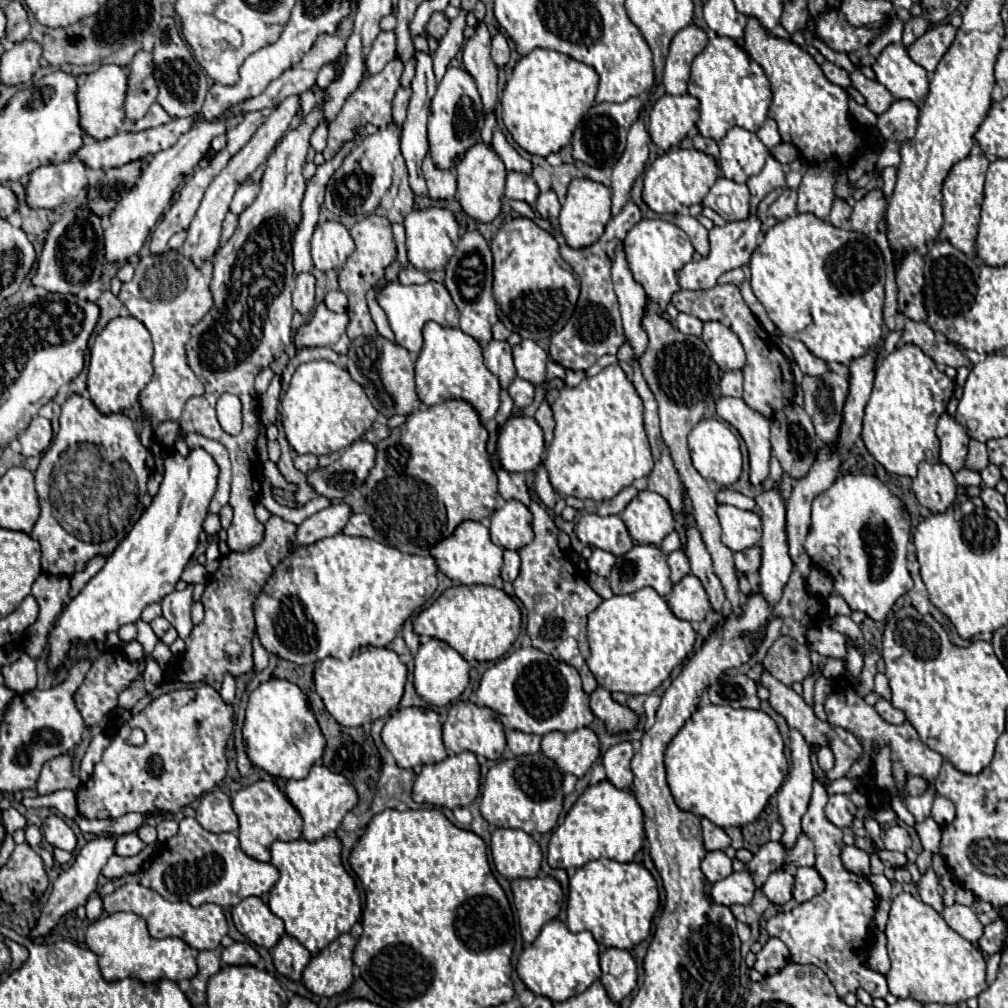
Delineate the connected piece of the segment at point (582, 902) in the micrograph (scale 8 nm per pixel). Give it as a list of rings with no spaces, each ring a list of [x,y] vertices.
[[[613,859],[589,861],[569,879],[567,925],[573,933],[591,931],[605,947],[633,949],[651,931],[651,919],[659,909],[659,891],[653,875],[641,863],[619,863]]]

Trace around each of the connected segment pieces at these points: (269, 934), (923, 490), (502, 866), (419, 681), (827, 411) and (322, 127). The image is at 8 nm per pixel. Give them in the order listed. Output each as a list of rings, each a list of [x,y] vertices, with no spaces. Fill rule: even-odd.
[[[247,897],[231,911],[233,923],[241,935],[259,947],[273,947],[285,933],[283,921],[271,913],[261,897]]]
[[[919,463],[919,473],[913,479],[917,501],[933,513],[943,513],[957,497],[957,483],[945,463]]]
[[[495,829],[491,837],[493,863],[507,879],[535,877],[541,867],[541,847],[521,829]]]
[[[429,639],[427,643],[421,643],[415,655],[415,689],[429,705],[443,707],[449,705],[451,701],[457,701],[467,683],[469,683],[469,663],[451,645],[439,639]]]
[[[827,371],[823,379],[803,375],[801,387],[805,393],[803,409],[811,417],[821,443],[825,445],[835,443],[839,435],[841,411],[843,411],[847,387],[849,387],[847,379],[833,371]]]
[[[327,121],[319,123],[319,127],[311,135],[311,145],[315,147],[315,151],[323,151],[325,149],[325,139],[327,139]]]

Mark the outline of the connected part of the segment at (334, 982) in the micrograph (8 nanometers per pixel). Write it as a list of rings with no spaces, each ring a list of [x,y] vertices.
[[[351,933],[339,935],[325,949],[315,953],[303,971],[305,987],[323,997],[343,993],[353,983],[353,949],[355,939]]]

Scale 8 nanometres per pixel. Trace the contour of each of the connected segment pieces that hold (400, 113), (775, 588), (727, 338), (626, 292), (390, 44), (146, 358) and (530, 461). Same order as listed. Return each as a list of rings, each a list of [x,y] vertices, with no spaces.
[[[399,89],[393,99],[393,123],[401,129],[405,123],[405,113],[407,113],[407,103],[411,97],[411,89]]]
[[[779,489],[763,491],[755,497],[755,501],[757,501],[759,517],[761,517],[761,523],[763,523],[763,537],[761,537],[763,555],[761,555],[761,567],[759,567],[759,575],[761,575],[759,593],[763,593],[767,597],[767,601],[775,605],[779,601],[779,597],[783,593],[783,587],[789,581],[789,575],[791,575],[791,569],[793,569],[791,557],[787,553],[787,539],[785,539],[785,501],[783,501]]]
[[[705,321],[701,339],[705,341],[707,349],[711,351],[713,361],[723,371],[741,369],[745,365],[745,351],[743,351],[739,337],[729,327],[725,327],[723,323]]]
[[[619,243],[615,249],[611,277],[615,283],[615,293],[619,297],[619,309],[621,309],[621,317],[623,317],[625,337],[631,343],[631,347],[635,349],[635,359],[637,359],[643,355],[643,351],[647,347],[647,333],[641,327],[641,319],[645,315],[645,305],[647,305],[647,295],[629,271],[623,243]]]
[[[379,33],[377,39],[373,41],[373,47],[365,59],[365,73],[363,79],[367,79],[369,75],[375,75],[379,71],[383,71],[383,67],[395,57],[395,33]]]
[[[131,315],[111,319],[105,329],[95,337],[89,361],[87,389],[91,401],[101,413],[119,413],[137,403],[141,389],[153,377],[153,341],[147,327]]]
[[[515,415],[509,417],[499,433],[497,441],[499,461],[509,473],[533,471],[545,453],[543,429],[533,417]]]

